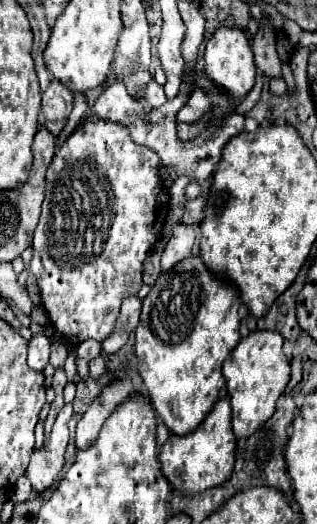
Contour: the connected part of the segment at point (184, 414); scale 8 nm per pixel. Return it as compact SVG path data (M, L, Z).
M187 257L169 273L161 273L149 295L143 299L141 321L135 329L137 369L155 413L161 417L171 433L185 435L195 431L197 425L209 415L209 411L217 403L221 387L225 385L221 365L241 339L237 315L239 305L241 299L237 289L209 273L209 269L201 263L201 257Z

